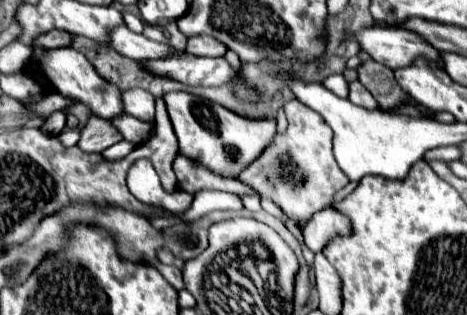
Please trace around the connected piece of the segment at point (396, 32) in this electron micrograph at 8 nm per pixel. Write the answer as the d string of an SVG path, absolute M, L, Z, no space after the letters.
M363 28L353 32L353 38L359 44L361 52L367 52L371 60L385 64L391 70L405 68L413 64L417 56L423 56L431 62L435 62L439 68L441 64L441 52L431 48L425 40L421 40L417 34L399 30L399 28Z

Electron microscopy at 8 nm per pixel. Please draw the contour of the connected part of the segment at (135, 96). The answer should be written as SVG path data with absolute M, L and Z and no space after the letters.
M133 88L123 92L123 104L127 114L147 122L155 120L155 96L151 96L147 90Z

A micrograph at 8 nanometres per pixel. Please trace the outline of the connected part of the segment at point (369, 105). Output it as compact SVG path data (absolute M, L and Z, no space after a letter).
M357 80L349 82L349 100L351 100L353 104L361 106L361 108L367 108L367 110L375 110L375 108L377 108L375 98L373 98L373 96L369 94L369 90L367 90L361 82L357 82Z

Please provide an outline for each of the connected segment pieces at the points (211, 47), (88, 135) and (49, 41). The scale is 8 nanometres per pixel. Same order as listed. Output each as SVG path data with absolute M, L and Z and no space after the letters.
M193 36L187 42L187 52L193 56L225 56L227 46L211 36Z
M91 115L85 128L81 130L79 148L85 152L103 152L111 144L121 142L123 136L108 119Z
M51 30L43 36L35 38L35 44L31 44L33 48L41 46L41 48L59 48L59 46L69 46L71 42L71 34L63 32L63 30Z

